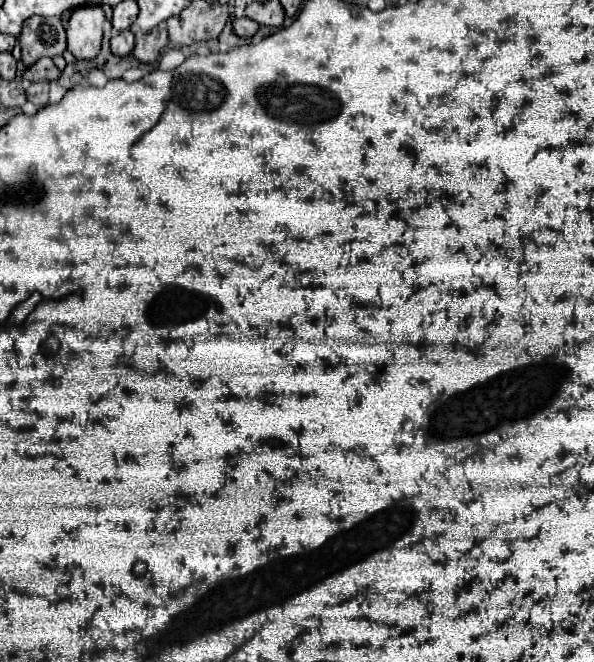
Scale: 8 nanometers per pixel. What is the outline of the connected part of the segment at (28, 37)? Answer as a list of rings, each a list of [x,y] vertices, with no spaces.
[[[32,16],[24,22],[18,38],[24,66],[34,64],[42,56],[62,54],[66,48],[66,32],[58,16]]]

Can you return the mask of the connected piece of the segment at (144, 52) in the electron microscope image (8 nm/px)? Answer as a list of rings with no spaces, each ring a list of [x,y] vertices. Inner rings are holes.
[[[160,24],[154,30],[150,30],[148,34],[136,38],[132,56],[138,58],[140,62],[154,62],[164,46],[168,46],[168,34],[166,34],[166,26]]]

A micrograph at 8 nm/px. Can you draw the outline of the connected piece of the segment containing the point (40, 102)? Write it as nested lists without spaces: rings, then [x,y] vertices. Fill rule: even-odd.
[[[48,80],[30,82],[28,88],[26,88],[26,96],[36,106],[46,106],[48,104],[48,88],[50,88],[50,82]]]

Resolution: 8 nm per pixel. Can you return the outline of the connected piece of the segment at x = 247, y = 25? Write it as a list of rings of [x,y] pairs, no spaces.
[[[242,16],[242,18],[234,18],[232,20],[232,26],[234,26],[234,32],[238,36],[252,36],[256,30],[258,30],[258,24],[254,20],[250,20],[248,16]]]

